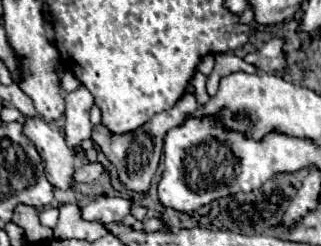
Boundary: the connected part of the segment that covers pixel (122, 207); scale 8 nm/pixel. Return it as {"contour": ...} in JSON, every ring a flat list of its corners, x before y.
{"contour":[[100,197,82,207,82,217,86,221,98,223,112,223,122,221,132,209,132,201,124,197]]}

